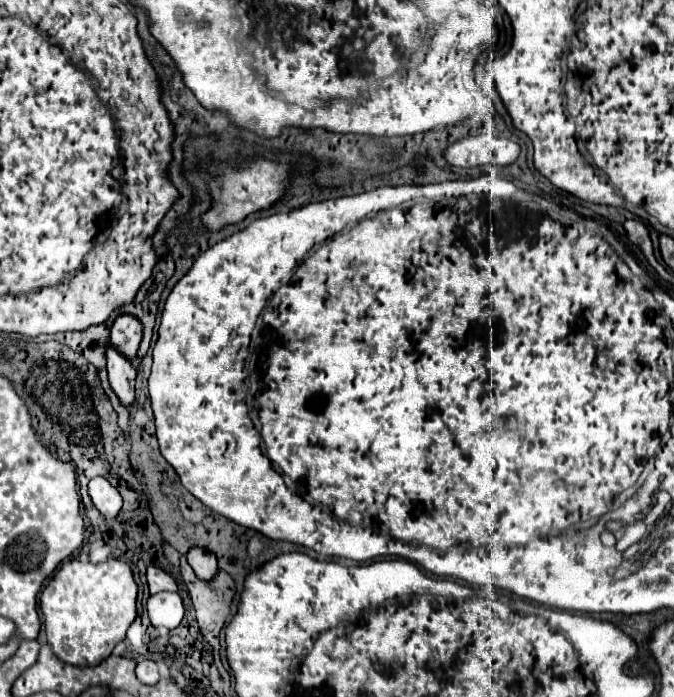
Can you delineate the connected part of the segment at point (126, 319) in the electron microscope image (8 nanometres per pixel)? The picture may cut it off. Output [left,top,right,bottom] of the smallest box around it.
[111,314,141,362]

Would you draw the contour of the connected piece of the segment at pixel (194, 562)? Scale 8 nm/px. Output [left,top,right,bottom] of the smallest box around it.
[187,548,219,582]

